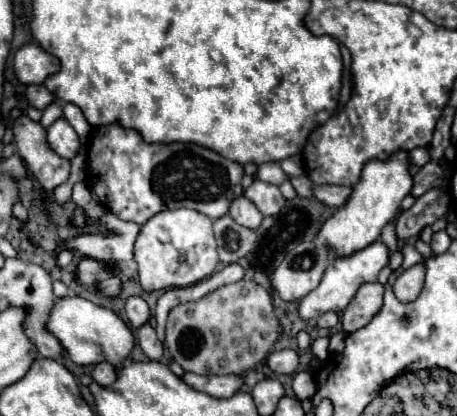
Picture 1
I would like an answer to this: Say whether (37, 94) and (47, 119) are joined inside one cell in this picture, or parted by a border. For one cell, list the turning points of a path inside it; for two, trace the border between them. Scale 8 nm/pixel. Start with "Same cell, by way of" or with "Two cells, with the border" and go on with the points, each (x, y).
Two cells, with the border (42, 111), (48, 105), (50, 105), (50, 103), (55, 102)

